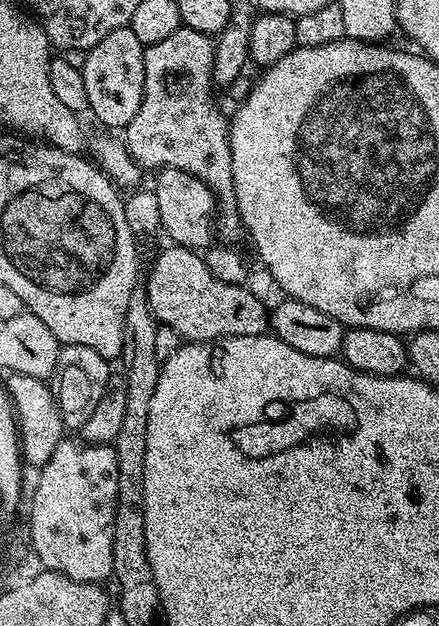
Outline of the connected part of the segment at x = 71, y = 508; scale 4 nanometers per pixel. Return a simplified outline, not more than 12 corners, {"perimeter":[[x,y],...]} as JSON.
{"perimeter":[[61,439],[39,468],[41,565],[113,578],[115,446]]}

